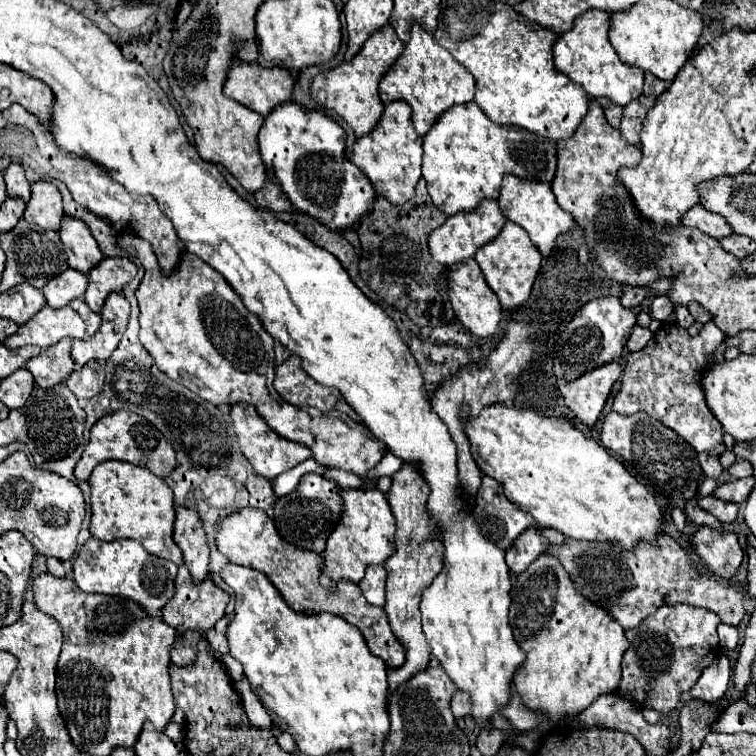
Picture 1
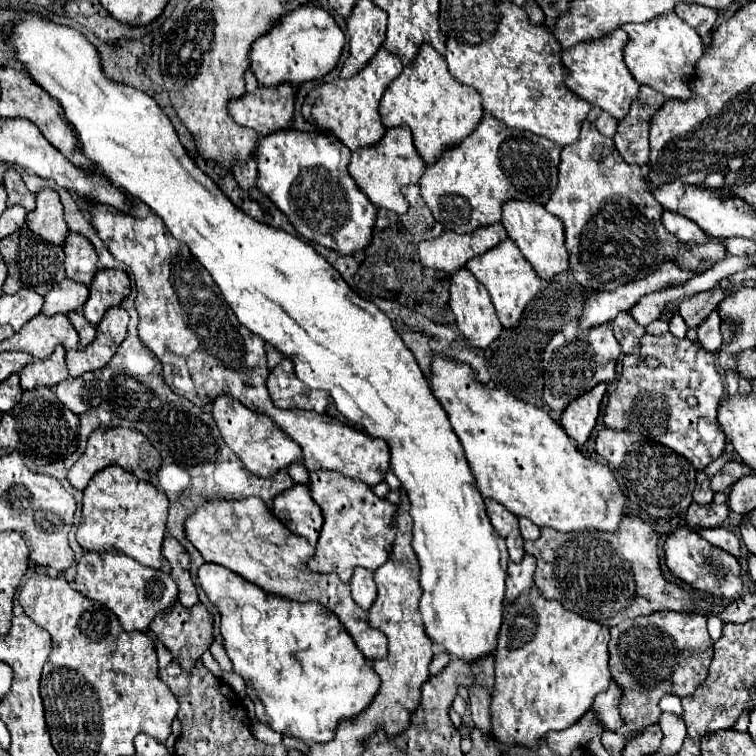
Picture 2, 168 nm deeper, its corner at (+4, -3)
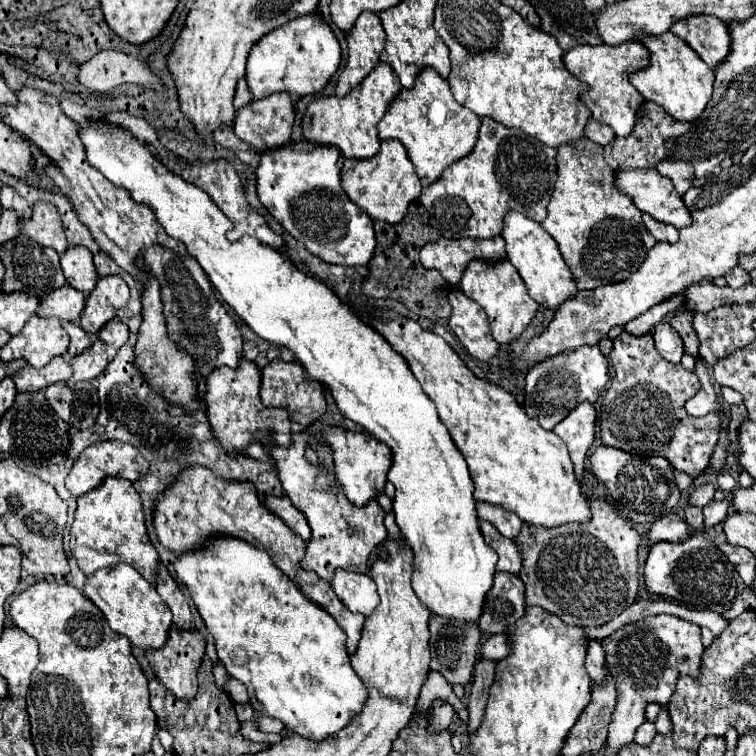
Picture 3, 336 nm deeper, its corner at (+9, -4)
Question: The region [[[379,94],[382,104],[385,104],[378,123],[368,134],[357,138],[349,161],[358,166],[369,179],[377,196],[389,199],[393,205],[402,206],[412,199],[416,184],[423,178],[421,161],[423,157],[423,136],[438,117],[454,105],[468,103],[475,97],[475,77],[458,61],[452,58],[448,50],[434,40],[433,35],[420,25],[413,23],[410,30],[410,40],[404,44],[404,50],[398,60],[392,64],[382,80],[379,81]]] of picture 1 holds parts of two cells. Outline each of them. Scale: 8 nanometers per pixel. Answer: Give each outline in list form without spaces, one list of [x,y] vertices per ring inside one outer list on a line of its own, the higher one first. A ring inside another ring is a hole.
[[[413,23],[410,40],[404,44],[398,60],[385,71],[378,87],[382,104],[403,101],[410,105],[411,122],[420,137],[428,133],[438,117],[450,107],[468,103],[475,97],[474,75],[454,60],[450,52],[443,49],[420,23]]]
[[[394,101],[385,104],[378,123],[368,134],[357,138],[351,153],[349,161],[365,173],[377,196],[385,197],[398,206],[414,197],[416,184],[423,178],[423,137],[418,135],[411,122],[411,108],[408,103]]]

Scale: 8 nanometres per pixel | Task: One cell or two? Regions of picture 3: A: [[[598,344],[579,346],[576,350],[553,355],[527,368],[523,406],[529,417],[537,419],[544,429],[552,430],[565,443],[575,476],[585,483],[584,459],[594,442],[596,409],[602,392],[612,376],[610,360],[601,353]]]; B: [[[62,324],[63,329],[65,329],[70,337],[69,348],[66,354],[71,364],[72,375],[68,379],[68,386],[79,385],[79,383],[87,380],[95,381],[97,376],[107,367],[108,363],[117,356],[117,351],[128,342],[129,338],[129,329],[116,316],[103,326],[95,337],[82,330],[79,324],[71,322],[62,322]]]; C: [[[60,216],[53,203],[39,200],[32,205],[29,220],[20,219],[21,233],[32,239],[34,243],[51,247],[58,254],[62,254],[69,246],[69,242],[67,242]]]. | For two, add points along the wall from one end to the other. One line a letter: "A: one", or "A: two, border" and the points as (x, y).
A: two, border (596, 405), (587, 401), (579, 402), (551, 429)
B: two, border (95, 337), (87, 349), (69, 359)
C: one

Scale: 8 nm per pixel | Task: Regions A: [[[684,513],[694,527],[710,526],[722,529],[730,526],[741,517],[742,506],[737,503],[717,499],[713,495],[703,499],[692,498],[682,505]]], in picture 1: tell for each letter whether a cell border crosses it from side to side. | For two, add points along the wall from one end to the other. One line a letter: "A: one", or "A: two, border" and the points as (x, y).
A: two, border (697, 499), (697, 503), (704, 510), (724, 525)

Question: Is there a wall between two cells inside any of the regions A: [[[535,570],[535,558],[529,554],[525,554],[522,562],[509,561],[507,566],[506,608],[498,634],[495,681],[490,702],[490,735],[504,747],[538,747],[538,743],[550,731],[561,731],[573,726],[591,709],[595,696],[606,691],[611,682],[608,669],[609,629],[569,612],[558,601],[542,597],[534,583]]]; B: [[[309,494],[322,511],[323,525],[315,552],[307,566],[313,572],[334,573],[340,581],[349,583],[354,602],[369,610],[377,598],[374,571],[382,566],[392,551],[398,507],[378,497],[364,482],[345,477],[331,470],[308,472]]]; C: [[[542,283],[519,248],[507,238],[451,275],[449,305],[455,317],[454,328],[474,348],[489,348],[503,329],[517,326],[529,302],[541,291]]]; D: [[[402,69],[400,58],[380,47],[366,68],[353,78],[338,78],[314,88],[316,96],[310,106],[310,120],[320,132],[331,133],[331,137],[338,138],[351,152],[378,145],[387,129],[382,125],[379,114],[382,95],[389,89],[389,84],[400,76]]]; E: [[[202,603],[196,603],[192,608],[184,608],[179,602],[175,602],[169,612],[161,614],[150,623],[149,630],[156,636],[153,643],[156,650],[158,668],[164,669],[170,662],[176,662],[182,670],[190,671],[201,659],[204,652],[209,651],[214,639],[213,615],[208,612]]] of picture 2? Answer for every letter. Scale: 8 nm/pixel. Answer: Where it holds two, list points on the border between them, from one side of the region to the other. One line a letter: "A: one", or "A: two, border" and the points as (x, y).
A: two, border (535, 585), (525, 590), (510, 605), (506, 606)
B: two, border (373, 571), (366, 567), (357, 566), (350, 574), (349, 582)
C: two, border (465, 266), (489, 295), (497, 320), (503, 328)
D: one
E: two, border (155, 638), (169, 652), (173, 660)

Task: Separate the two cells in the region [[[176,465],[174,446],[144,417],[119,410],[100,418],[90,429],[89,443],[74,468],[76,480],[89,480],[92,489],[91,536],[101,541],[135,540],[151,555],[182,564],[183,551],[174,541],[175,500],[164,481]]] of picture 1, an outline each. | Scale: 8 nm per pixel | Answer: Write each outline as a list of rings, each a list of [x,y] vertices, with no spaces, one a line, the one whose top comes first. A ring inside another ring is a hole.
[[[128,410],[112,411],[90,429],[89,443],[74,468],[76,480],[89,480],[92,470],[103,461],[127,461],[137,467],[149,469],[157,477],[168,477],[177,465],[172,443],[153,423]]]
[[[109,460],[92,470],[89,484],[92,489],[92,519],[89,525],[91,536],[101,541],[122,538],[135,540],[142,543],[151,555],[169,559],[176,565],[183,563],[183,551],[174,541],[176,513],[173,491],[164,478],[127,461]]]

